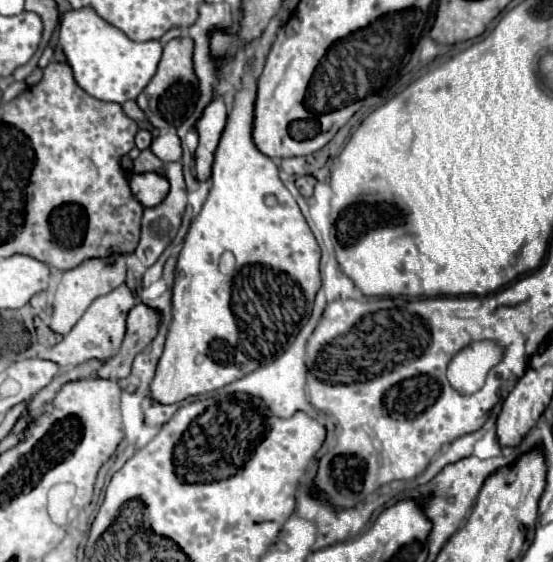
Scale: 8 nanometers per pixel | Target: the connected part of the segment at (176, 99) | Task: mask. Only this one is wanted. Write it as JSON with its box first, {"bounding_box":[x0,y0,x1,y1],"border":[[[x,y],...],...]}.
{"bounding_box":[136,38,200,128],"border":[[[174,38],[164,46],[164,54],[158,64],[156,76],[136,98],[138,106],[146,112],[146,118],[152,122],[152,126],[156,128],[176,126],[178,128],[194,112],[200,90],[198,90],[198,78],[194,78],[192,52],[194,52],[192,38]]]}

